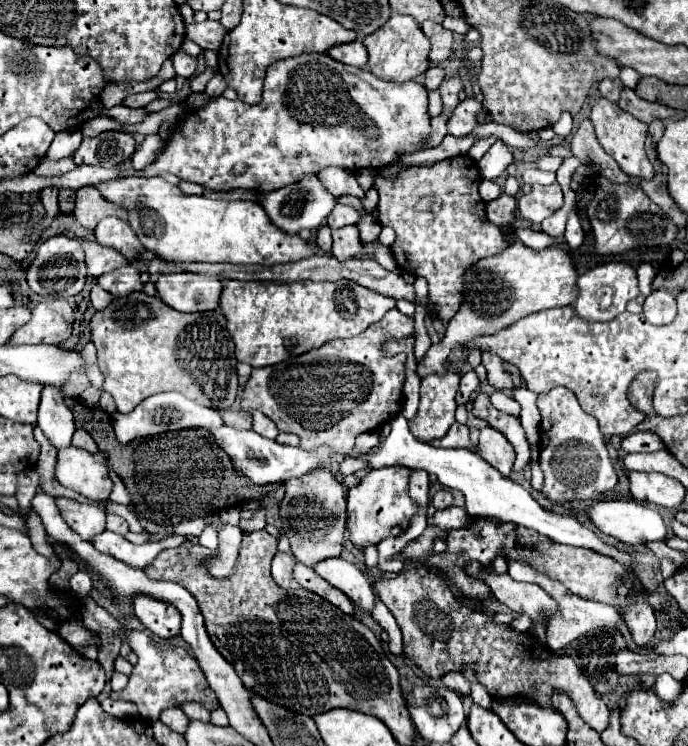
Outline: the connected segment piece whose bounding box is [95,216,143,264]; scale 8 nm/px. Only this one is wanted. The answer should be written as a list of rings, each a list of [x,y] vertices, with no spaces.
[[[107,216],[97,224],[95,240],[101,246],[109,246],[109,248],[115,248],[117,252],[121,252],[129,264],[135,262],[143,252],[143,244],[139,242],[139,238],[131,230],[131,226],[117,216]]]

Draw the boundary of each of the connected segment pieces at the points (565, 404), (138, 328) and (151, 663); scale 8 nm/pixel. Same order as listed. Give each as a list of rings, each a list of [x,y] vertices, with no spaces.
[[[553,388],[539,394],[537,408],[541,412],[541,456],[539,466],[545,474],[541,492],[553,502],[569,500],[593,500],[617,486],[617,472],[607,454],[603,434],[599,432],[597,420],[587,414],[575,394],[567,388]]]
[[[133,292],[125,298],[115,298],[105,310],[91,318],[91,338],[97,346],[97,364],[105,376],[103,390],[107,390],[119,412],[131,412],[141,400],[151,394],[177,390],[187,398],[215,408],[225,410],[235,402],[237,396],[237,358],[235,344],[227,330],[227,320],[221,310],[183,314],[169,308],[159,296],[147,296],[145,292]]]
[[[125,632],[131,650],[137,654],[137,664],[133,666],[133,672],[129,676],[129,684],[121,690],[121,692],[111,692],[113,700],[127,700],[133,702],[139,708],[139,714],[149,720],[149,722],[157,722],[161,710],[165,708],[177,708],[183,702],[189,700],[197,700],[203,706],[207,706],[209,710],[213,710],[217,698],[213,694],[213,690],[209,690],[209,684],[197,664],[197,660],[193,656],[189,656],[189,652],[181,646],[163,646],[157,642],[149,642],[145,632]]]

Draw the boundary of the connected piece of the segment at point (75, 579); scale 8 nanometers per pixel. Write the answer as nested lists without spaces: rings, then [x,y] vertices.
[[[83,570],[75,572],[75,574],[69,578],[69,588],[71,588],[73,592],[77,592],[81,598],[85,598],[85,596],[89,594],[89,590],[93,588],[91,576],[89,576],[87,572],[83,572]]]

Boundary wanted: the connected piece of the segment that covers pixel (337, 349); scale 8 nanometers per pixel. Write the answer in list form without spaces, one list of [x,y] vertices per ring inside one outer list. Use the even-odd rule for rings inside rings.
[[[391,308],[379,322],[371,324],[363,334],[325,342],[323,346],[293,356],[281,364],[253,368],[251,378],[243,390],[241,408],[245,412],[259,410],[265,416],[269,416],[281,432],[297,434],[305,450],[327,444],[339,450],[341,454],[345,454],[345,450],[353,448],[357,434],[379,430],[385,422],[393,420],[403,410],[403,384],[405,384],[407,358],[403,352],[387,356],[383,346],[387,340],[399,340],[409,336],[411,330],[413,330],[413,318],[401,314],[397,308]]]

